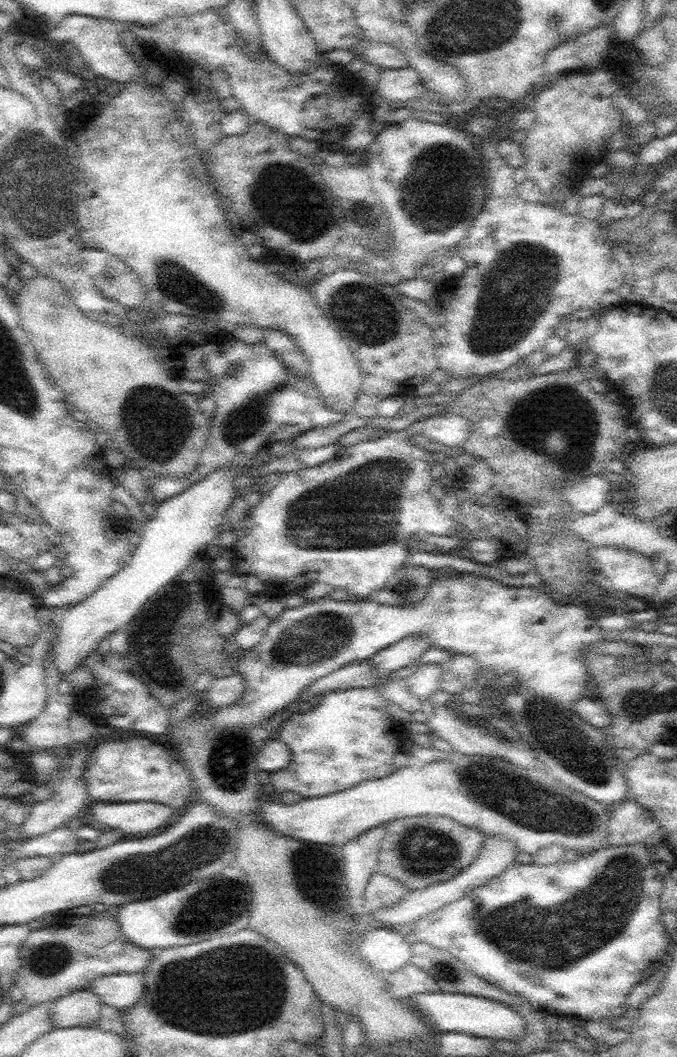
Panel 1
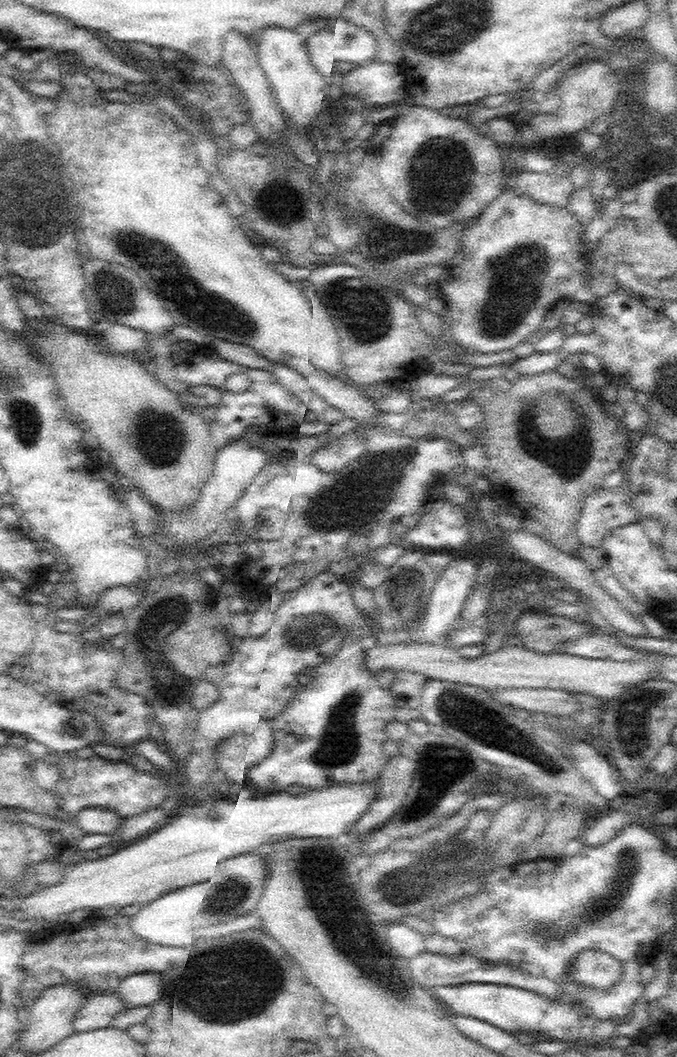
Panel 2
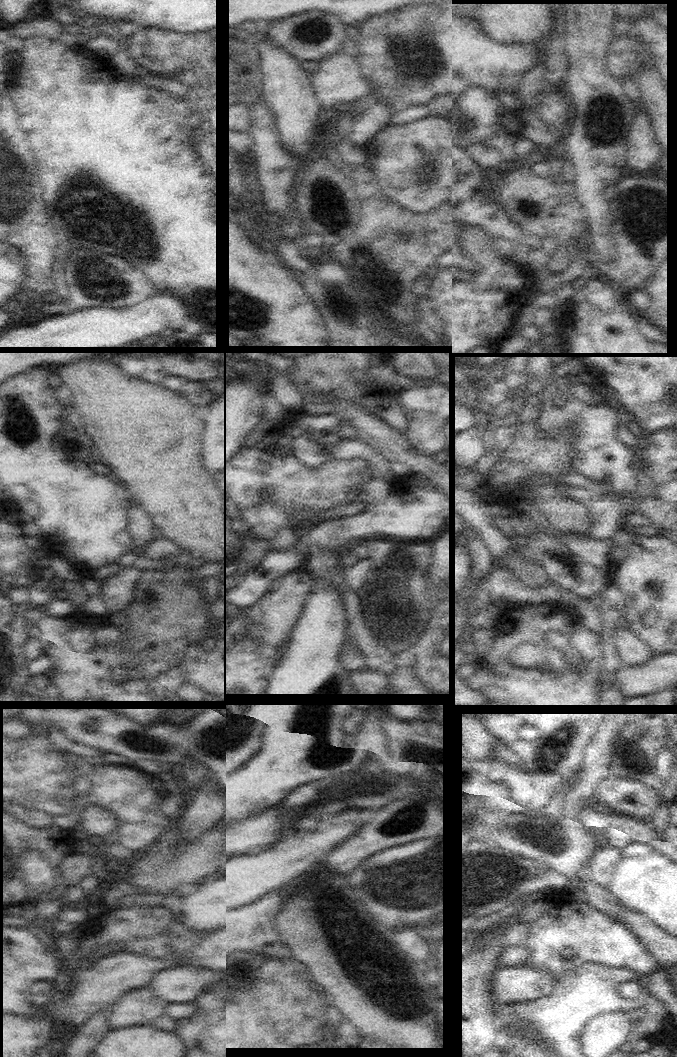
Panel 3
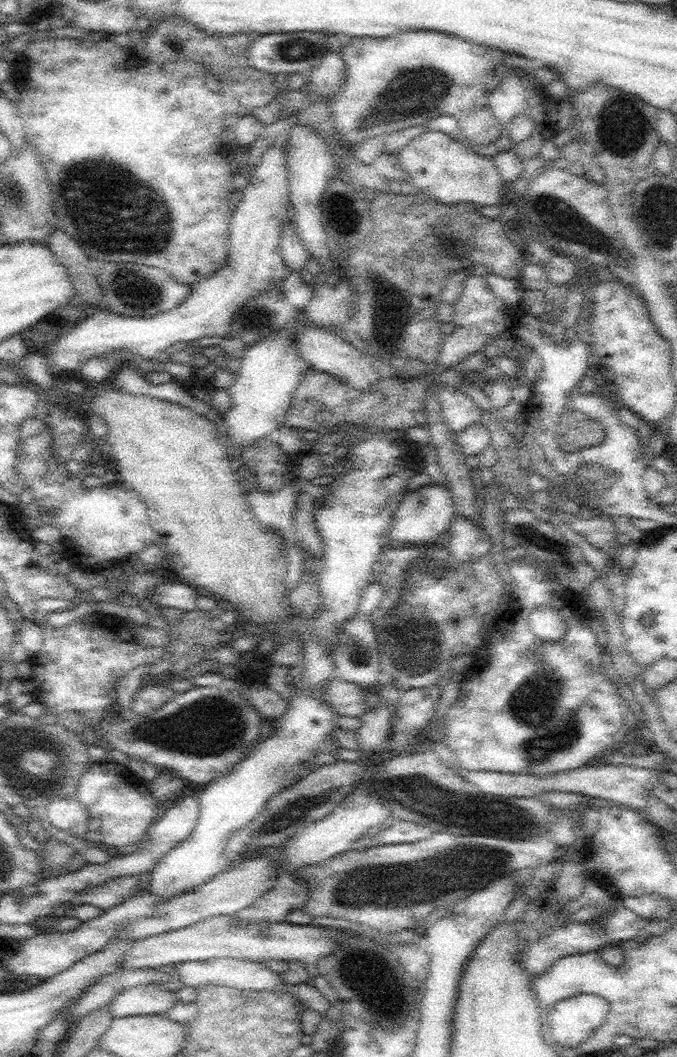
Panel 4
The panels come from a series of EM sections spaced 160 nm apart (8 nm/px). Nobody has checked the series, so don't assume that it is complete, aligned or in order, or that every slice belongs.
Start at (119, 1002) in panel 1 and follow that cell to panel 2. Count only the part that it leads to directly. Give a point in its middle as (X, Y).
(144, 989)

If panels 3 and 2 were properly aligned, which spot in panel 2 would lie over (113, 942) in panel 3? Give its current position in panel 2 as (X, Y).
(97, 943)

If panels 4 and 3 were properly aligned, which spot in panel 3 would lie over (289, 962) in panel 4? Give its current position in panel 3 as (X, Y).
(292, 956)

